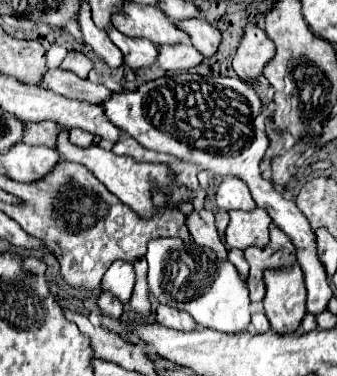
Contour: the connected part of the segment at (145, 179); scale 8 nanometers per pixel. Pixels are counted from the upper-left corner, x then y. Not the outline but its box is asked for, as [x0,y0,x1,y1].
[57,132,189,218]

